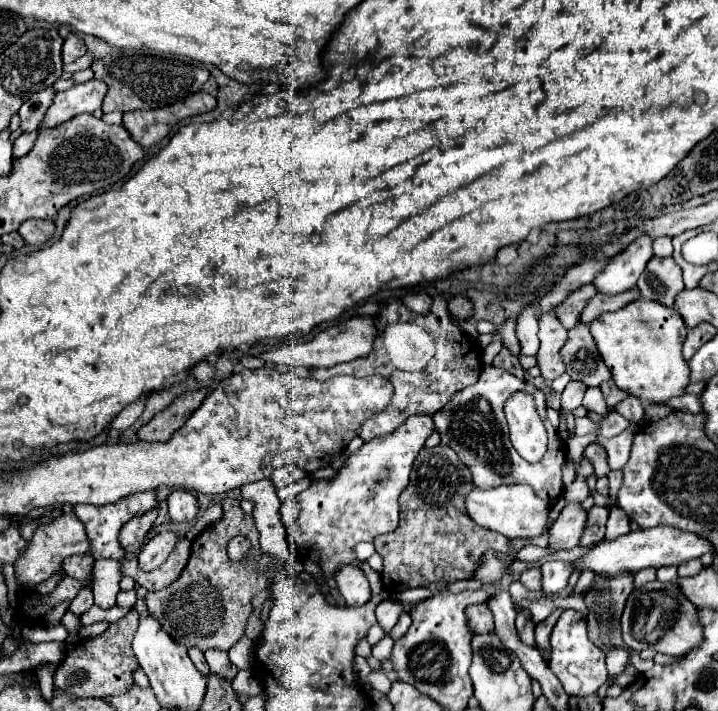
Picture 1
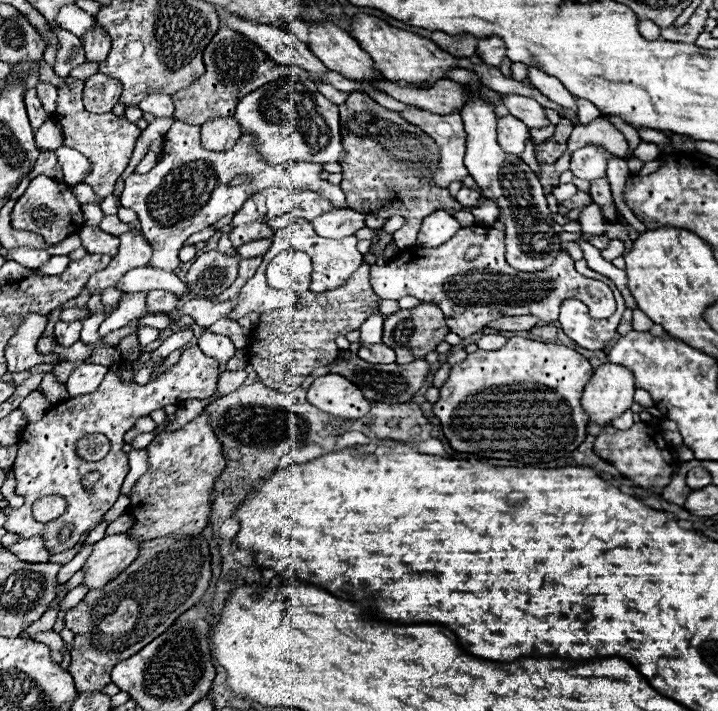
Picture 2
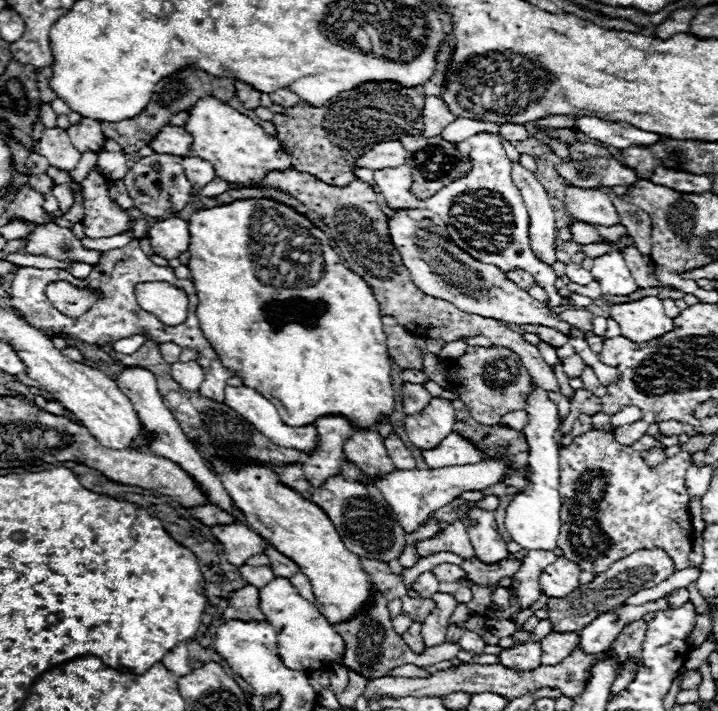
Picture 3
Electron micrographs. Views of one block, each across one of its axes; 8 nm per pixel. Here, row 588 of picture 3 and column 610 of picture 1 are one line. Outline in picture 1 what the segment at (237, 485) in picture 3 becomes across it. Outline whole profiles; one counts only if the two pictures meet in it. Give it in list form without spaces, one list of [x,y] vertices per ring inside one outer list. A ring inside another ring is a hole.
[[[638,298],[618,312],[608,312],[594,320],[590,332],[620,390],[652,404],[668,404],[670,398],[686,394],[690,368],[682,358],[682,342],[688,330],[678,310]]]

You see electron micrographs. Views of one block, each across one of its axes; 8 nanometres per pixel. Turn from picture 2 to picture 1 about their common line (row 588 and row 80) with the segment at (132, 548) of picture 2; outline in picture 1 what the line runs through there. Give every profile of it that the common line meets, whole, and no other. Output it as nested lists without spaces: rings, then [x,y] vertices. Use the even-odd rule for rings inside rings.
[[[88,80],[66,92],[58,92],[40,122],[40,130],[50,130],[58,124],[64,124],[76,114],[94,112],[96,108],[102,106],[104,94],[106,94],[106,84],[100,84],[100,80]]]

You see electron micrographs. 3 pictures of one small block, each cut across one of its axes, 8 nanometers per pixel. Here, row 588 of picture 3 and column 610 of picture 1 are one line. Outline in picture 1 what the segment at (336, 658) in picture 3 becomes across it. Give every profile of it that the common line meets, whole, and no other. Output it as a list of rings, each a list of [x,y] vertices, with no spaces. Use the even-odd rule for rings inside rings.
[[[648,236],[632,242],[624,252],[616,254],[604,266],[602,272],[596,274],[596,278],[592,280],[596,292],[614,296],[626,290],[634,290],[650,258],[652,258],[652,240],[648,240]]]

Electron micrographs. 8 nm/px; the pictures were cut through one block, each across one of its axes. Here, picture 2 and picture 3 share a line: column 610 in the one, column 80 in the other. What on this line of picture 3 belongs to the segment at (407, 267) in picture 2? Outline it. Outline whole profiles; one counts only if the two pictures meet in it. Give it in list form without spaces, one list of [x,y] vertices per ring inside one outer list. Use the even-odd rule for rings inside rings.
[[[68,282],[50,284],[46,288],[46,294],[60,312],[64,312],[66,316],[74,316],[74,318],[82,316],[98,300],[96,294],[90,294],[88,290],[78,290]]]

